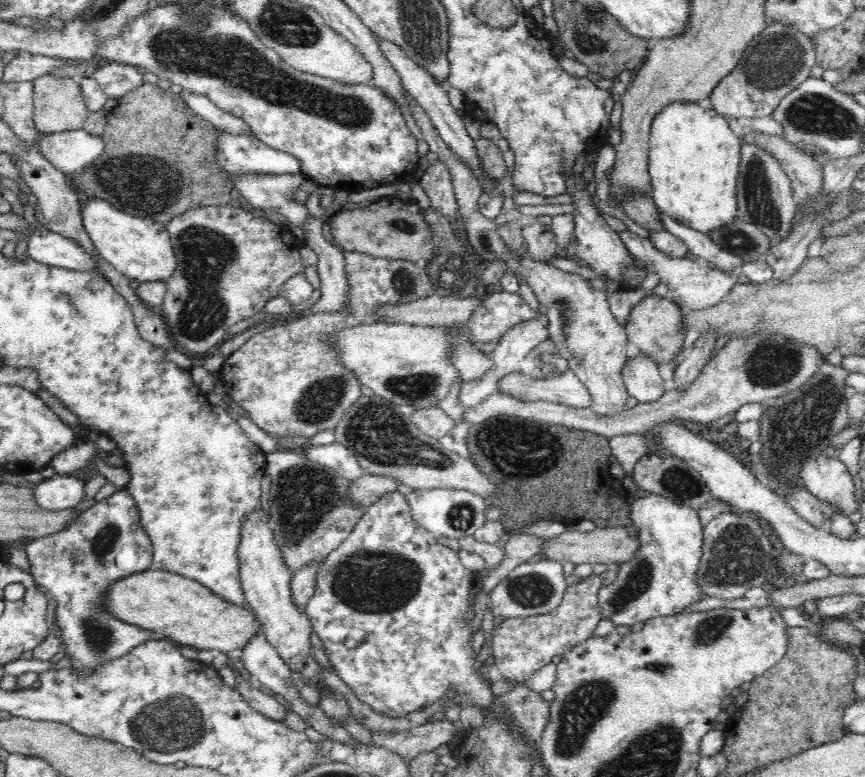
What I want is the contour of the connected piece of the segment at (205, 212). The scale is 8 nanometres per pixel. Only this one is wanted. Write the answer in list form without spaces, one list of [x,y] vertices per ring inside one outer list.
[[[237,203],[187,210],[173,216],[167,222],[167,230],[178,257],[178,268],[166,284],[165,298],[159,312],[171,343],[187,354],[200,354],[221,344],[229,337],[231,326],[262,312],[266,302],[278,296],[281,284],[304,271],[299,252],[306,241],[296,238],[288,225],[276,225],[262,216],[253,216]]]

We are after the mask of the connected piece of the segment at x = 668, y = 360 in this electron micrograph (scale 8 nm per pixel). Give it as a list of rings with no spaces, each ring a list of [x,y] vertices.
[[[656,295],[648,296],[630,310],[625,331],[630,343],[639,351],[655,359],[657,366],[674,364],[677,368],[682,360],[680,354],[684,352],[686,323],[684,323],[684,309],[678,307],[670,298],[661,298]]]

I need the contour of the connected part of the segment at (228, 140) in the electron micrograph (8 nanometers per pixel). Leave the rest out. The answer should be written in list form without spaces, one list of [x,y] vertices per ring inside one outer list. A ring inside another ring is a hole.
[[[221,134],[217,161],[230,176],[243,172],[296,174],[302,164],[294,156],[262,144],[256,136]]]

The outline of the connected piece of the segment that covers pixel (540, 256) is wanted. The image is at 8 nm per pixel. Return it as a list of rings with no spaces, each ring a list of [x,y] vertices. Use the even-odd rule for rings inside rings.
[[[534,221],[522,226],[523,242],[526,242],[527,255],[536,262],[550,262],[550,258],[556,258],[556,250],[559,249],[557,238],[553,230],[544,222]]]

